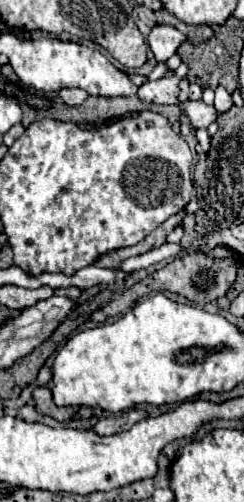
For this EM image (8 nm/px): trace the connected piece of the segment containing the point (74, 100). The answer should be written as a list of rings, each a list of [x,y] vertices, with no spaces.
[[[72,88],[72,90],[62,90],[62,92],[58,92],[58,96],[64,100],[64,104],[68,104],[68,106],[80,106],[86,98],[88,98],[88,94],[86,92],[82,92],[80,88]]]

